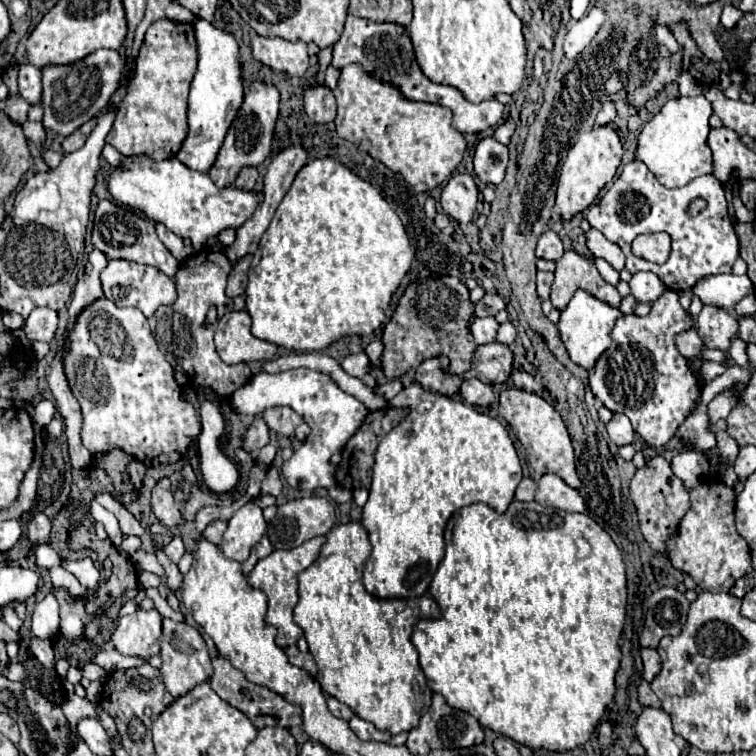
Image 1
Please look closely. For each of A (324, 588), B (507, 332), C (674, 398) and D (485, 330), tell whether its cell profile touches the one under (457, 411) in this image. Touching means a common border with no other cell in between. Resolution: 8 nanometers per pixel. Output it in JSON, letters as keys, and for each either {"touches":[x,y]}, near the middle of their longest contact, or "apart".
{"A":{"touches":[363,571]},"B":"apart","C":"apart","D":"apart"}

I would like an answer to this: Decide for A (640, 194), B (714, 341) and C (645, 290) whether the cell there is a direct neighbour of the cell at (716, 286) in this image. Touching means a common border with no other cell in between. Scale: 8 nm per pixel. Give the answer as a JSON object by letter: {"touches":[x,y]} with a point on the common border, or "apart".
{"A":{"touches":[709,275]},"B":{"touches":[715,306]},"C":"apart"}

